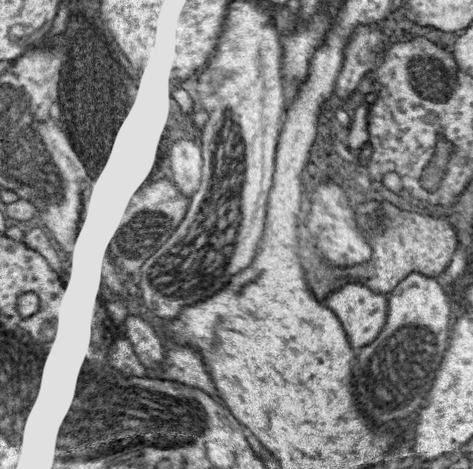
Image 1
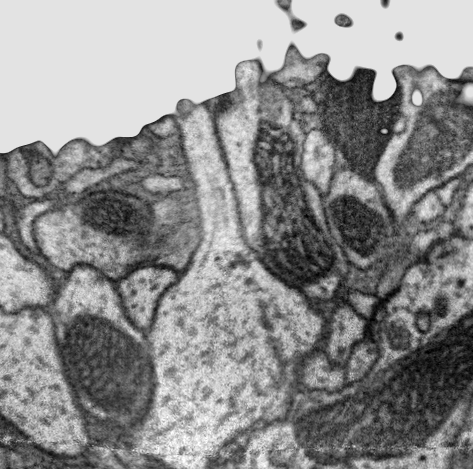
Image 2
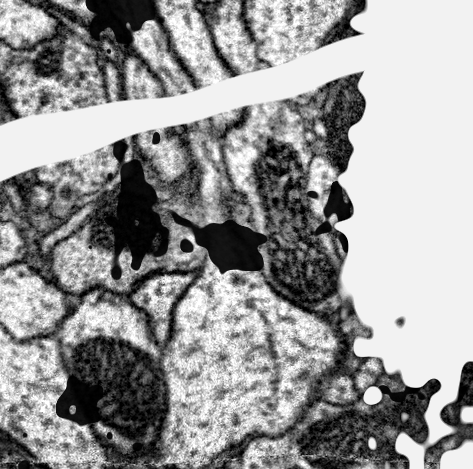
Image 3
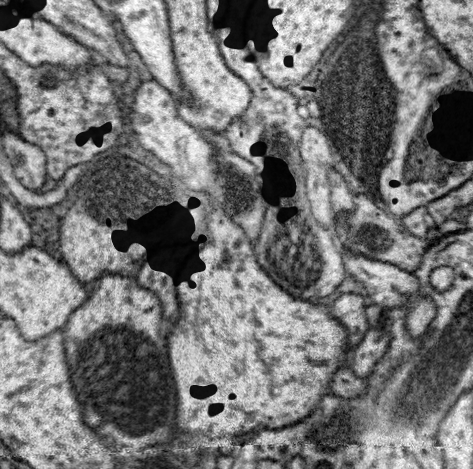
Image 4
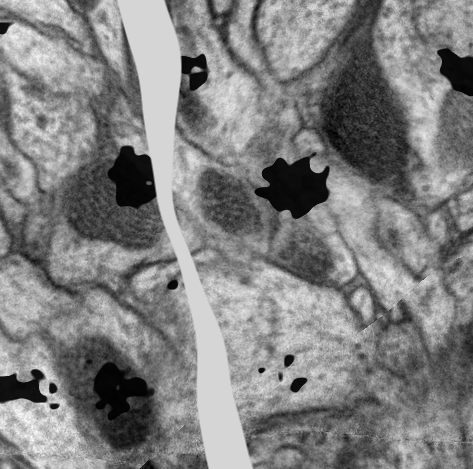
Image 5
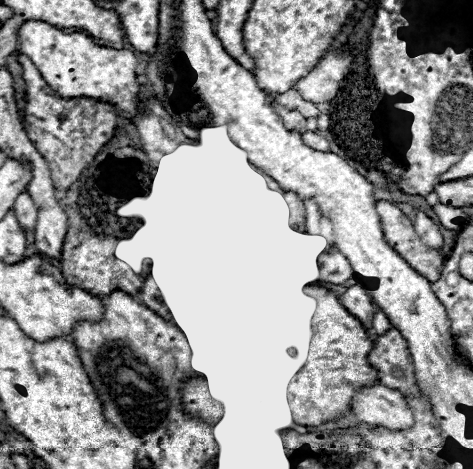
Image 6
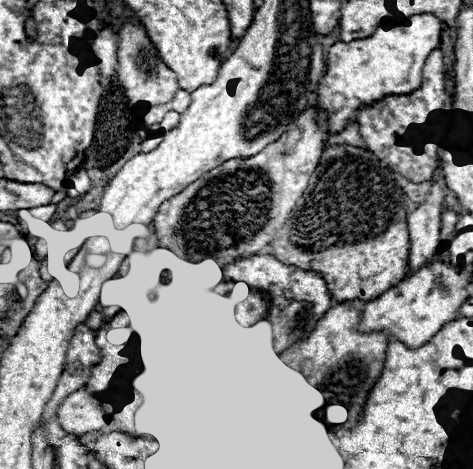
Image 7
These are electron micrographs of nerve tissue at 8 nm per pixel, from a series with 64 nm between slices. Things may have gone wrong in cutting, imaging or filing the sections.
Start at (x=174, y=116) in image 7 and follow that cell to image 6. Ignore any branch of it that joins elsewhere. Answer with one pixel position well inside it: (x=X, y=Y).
(x=292, y=119)

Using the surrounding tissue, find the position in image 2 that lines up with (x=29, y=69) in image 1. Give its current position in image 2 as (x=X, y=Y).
(x=428, y=81)

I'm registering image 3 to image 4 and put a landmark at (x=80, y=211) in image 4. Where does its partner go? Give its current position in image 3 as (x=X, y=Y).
(x=83, y=237)

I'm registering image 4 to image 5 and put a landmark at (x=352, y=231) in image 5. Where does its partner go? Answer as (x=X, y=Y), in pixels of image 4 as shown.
(x=343, y=234)

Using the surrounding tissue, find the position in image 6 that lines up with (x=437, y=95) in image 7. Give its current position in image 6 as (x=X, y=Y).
(x=34, y=101)

